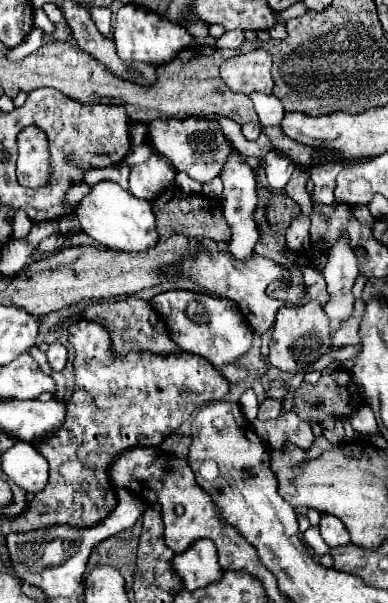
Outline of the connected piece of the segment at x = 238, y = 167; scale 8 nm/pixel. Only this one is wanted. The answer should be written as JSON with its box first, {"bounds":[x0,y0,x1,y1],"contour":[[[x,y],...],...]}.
{"bounds":[223,149,259,261],"contour":[[[235,149],[223,167],[223,185],[225,185],[223,213],[225,213],[225,219],[231,225],[231,233],[233,233],[233,239],[229,243],[229,251],[237,261],[249,261],[249,257],[253,257],[253,247],[259,239],[259,233],[257,233],[257,227],[253,221],[253,209],[257,205],[257,191],[255,191],[253,169],[249,169],[247,165],[241,163],[241,155]]]}

